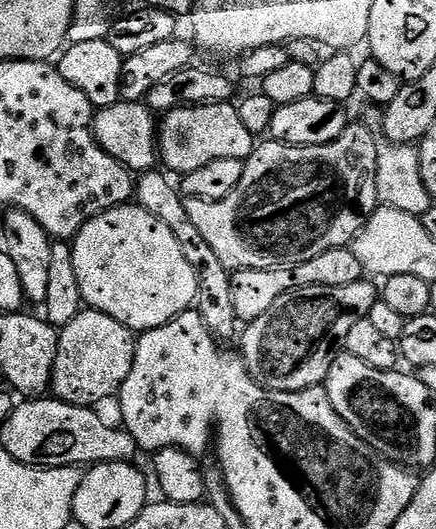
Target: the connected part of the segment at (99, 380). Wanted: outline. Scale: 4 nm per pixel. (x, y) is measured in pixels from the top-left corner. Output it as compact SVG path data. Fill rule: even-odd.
M90 307L84 308L83 312L77 315L77 319L73 319L73 323L62 326L59 329L59 342L57 343L57 359L53 363L53 375L51 376L51 389L54 396L63 402L67 402L73 406L85 406L87 408L94 408L98 404L107 400L109 397L114 398L124 385L125 379L128 378L129 371L133 371L133 355L135 354L135 342L137 340L136 334L129 328L121 323L117 323L117 319L113 319L108 313L102 313Z

